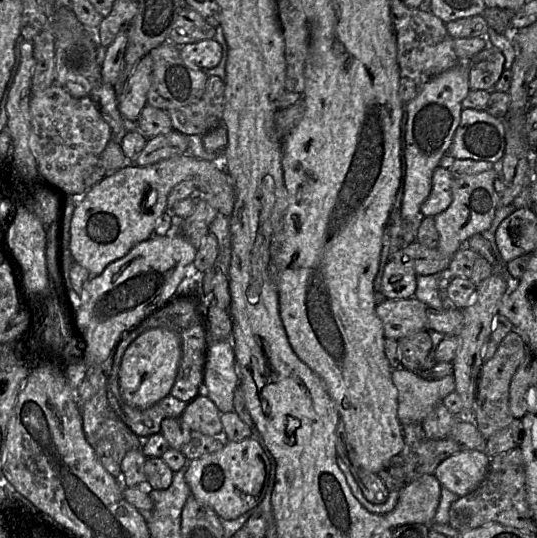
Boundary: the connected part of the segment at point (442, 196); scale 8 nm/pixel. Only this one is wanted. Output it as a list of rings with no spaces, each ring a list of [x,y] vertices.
[[[442,166],[434,170],[431,192],[420,208],[422,216],[434,217],[450,206],[454,179],[451,172]]]

